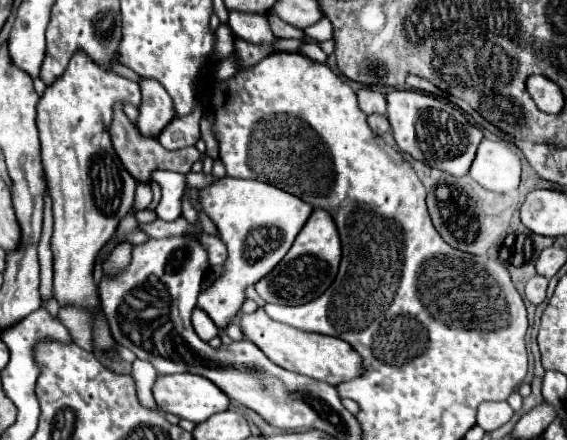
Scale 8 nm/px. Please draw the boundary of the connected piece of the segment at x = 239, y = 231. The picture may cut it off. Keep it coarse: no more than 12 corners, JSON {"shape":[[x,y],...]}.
{"shape":[[222,177],[198,191],[228,249],[198,307],[226,329],[312,207]]}

